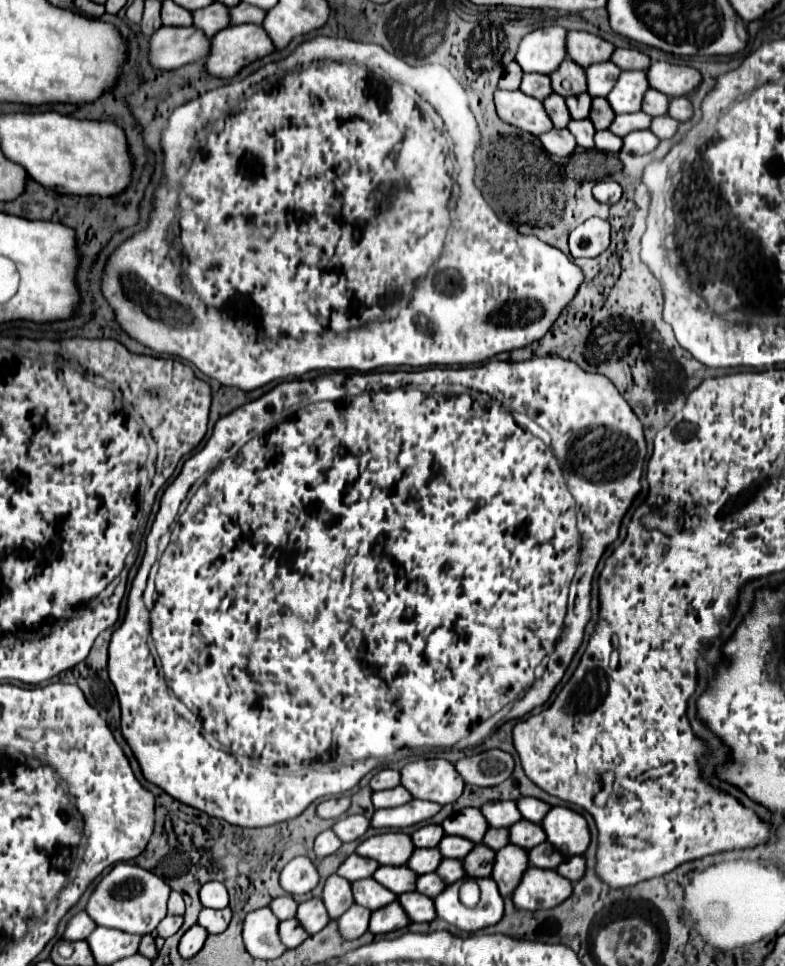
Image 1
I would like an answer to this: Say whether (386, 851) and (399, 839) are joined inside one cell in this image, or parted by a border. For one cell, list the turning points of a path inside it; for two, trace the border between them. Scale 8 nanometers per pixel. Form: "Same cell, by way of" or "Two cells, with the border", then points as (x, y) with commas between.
Same cell, by way of (392, 845)

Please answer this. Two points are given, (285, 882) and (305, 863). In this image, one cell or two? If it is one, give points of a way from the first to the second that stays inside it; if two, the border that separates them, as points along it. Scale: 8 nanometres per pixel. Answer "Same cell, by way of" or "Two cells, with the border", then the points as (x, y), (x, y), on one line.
Same cell, by way of (292, 869)

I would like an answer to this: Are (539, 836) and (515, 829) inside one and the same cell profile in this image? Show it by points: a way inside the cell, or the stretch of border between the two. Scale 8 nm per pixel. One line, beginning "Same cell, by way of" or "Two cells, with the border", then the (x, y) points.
Same cell, by way of (538, 832)

